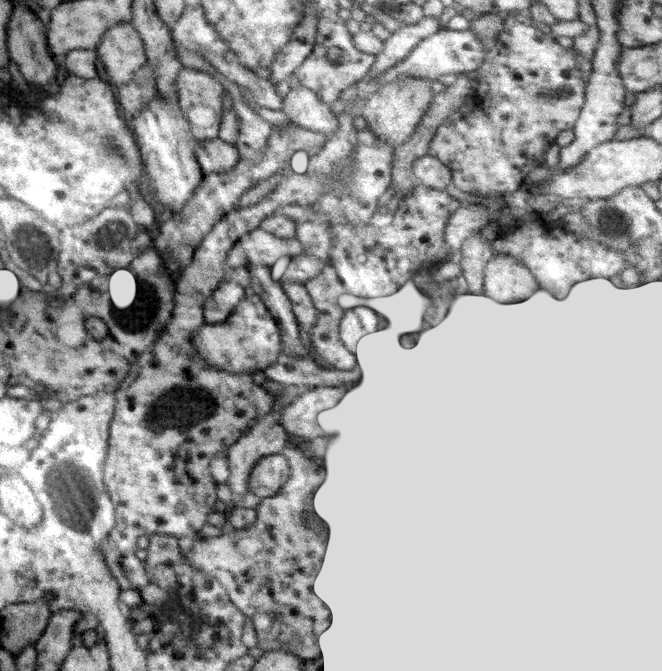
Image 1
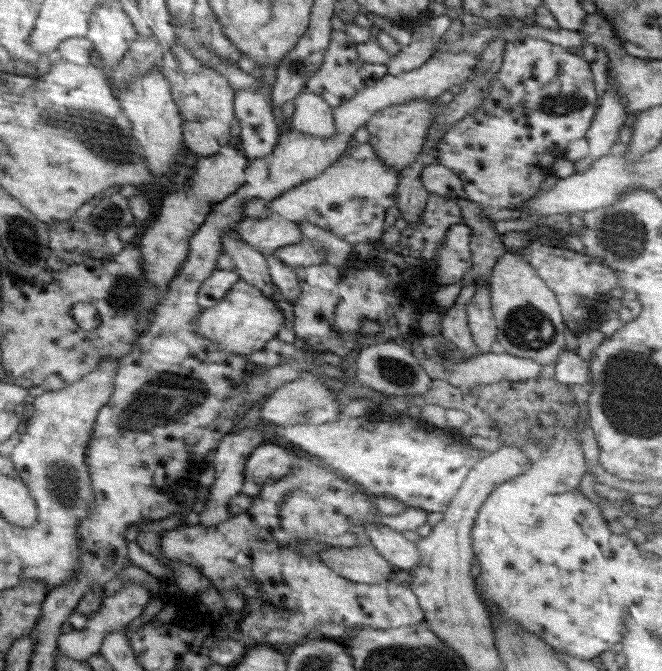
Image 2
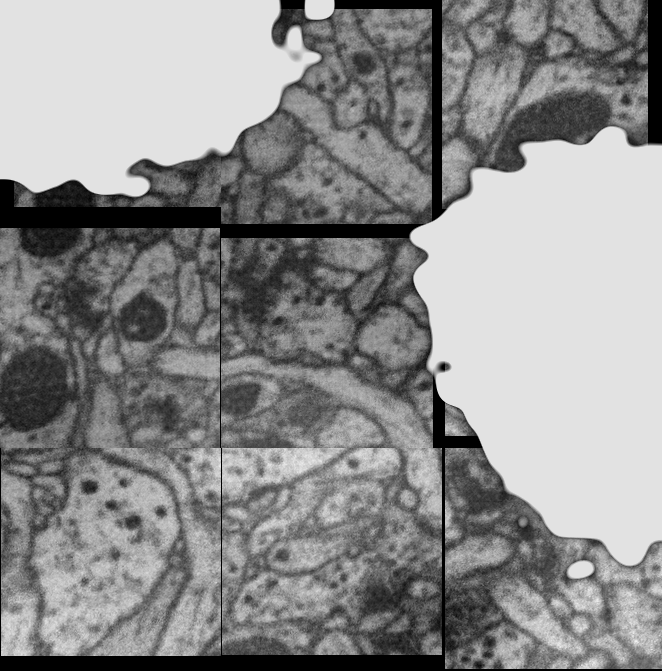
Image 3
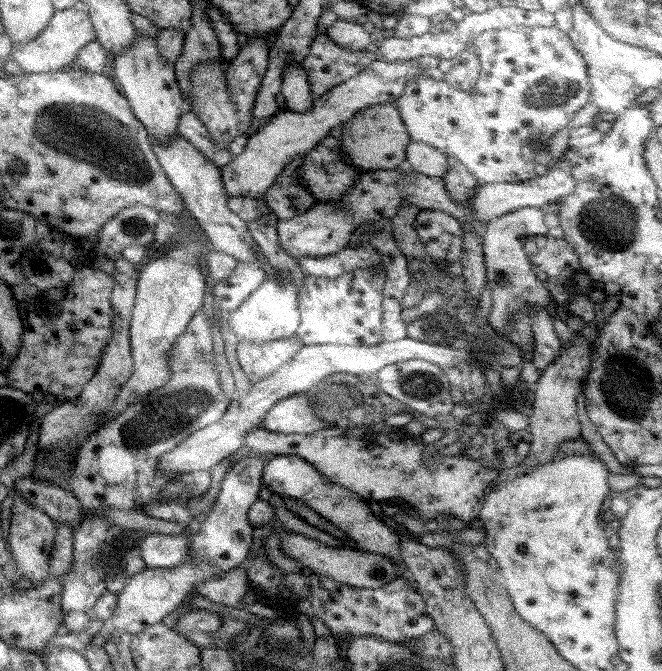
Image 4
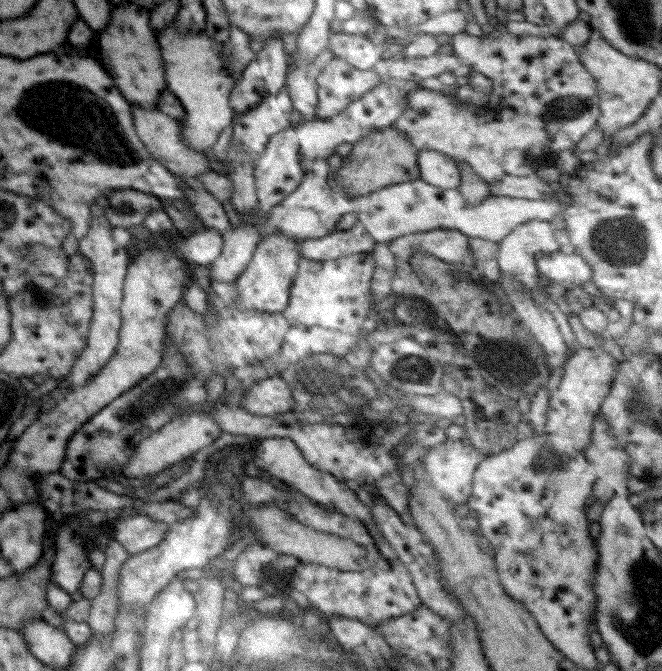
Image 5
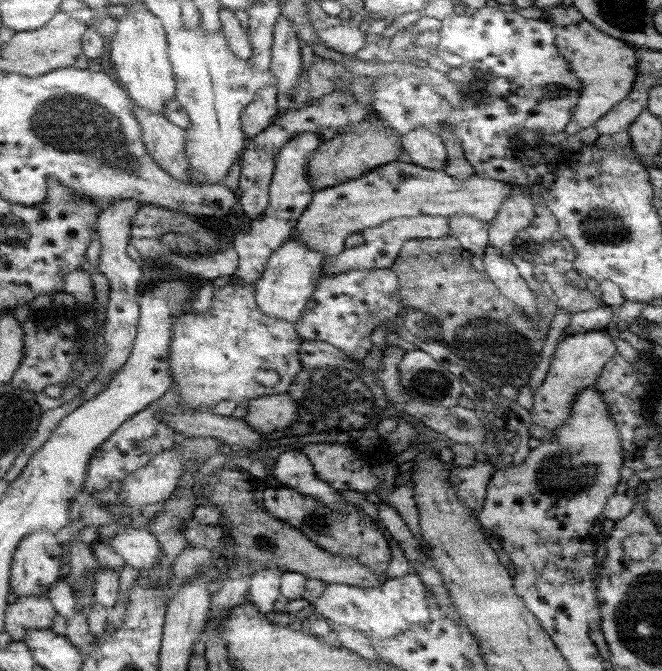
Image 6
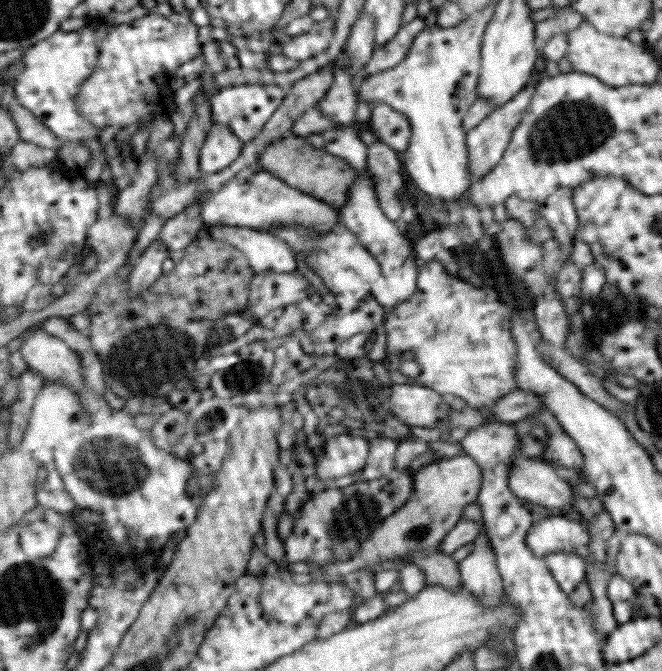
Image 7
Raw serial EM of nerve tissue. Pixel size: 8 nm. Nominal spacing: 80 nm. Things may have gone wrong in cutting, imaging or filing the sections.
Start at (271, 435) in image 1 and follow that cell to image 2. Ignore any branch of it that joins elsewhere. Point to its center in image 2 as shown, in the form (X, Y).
(228, 459)

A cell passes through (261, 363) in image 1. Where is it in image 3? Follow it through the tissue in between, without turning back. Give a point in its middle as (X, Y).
(390, 335)

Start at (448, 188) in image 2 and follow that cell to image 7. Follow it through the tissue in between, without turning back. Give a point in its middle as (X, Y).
(221, 147)

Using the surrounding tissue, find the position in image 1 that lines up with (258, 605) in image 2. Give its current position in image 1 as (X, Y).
(268, 617)

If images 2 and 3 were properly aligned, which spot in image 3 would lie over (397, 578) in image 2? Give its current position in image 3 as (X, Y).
(255, 574)

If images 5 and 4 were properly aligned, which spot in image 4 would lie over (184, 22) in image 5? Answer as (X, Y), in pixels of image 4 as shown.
(197, 38)

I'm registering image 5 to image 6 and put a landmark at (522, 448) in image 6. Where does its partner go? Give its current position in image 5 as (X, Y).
(509, 432)

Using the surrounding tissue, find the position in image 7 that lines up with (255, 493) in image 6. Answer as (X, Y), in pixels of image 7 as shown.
(422, 485)

